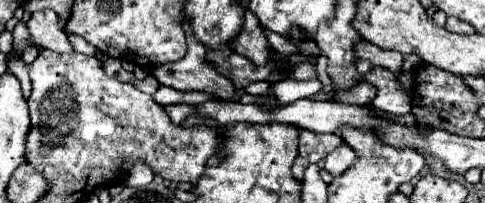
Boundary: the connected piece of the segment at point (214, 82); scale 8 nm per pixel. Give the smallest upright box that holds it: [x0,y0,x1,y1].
[149,19,235,99]

